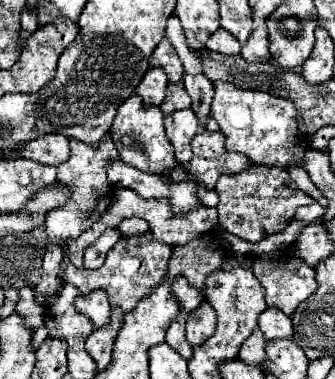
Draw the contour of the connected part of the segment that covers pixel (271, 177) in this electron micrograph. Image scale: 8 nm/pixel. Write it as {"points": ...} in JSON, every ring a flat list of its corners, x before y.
{"points":[[249,166,239,174,223,174,215,190,219,194,219,224,247,242,259,242,269,234,287,228,295,210,313,202,311,196,295,186,287,170,271,166]]}

